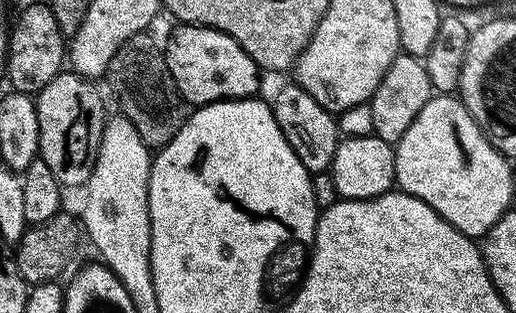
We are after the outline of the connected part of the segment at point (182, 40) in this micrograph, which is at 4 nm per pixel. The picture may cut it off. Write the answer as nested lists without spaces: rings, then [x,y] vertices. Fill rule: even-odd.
[[[180,25],[177,28],[177,31],[168,39],[168,47],[166,43],[166,58],[170,73],[174,77],[176,87],[185,104],[223,103],[226,99],[247,99],[259,92],[256,90],[260,87],[262,72],[250,57],[250,53],[246,53],[246,49],[242,49],[242,45],[238,45],[238,41],[234,41],[234,37],[221,31],[215,31],[212,27]]]

